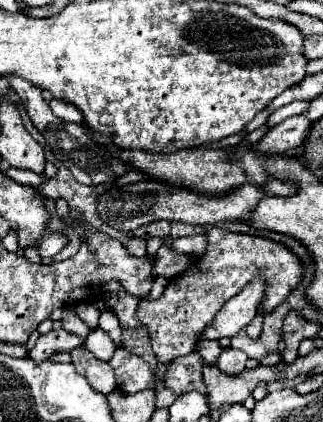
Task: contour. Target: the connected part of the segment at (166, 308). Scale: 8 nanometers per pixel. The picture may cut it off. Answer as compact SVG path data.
M211 227L207 233L209 247L201 259L173 279L173 285L167 285L163 295L157 299L141 299L137 303L137 319L147 327L153 353L161 363L169 363L181 355L189 355L197 349L197 337L213 321L215 313L223 307L227 299L237 295L245 283L255 275L263 273L267 277L267 289L263 297L263 311L269 313L275 309L303 279L305 265L301 259L283 243L233 233L221 227Z

